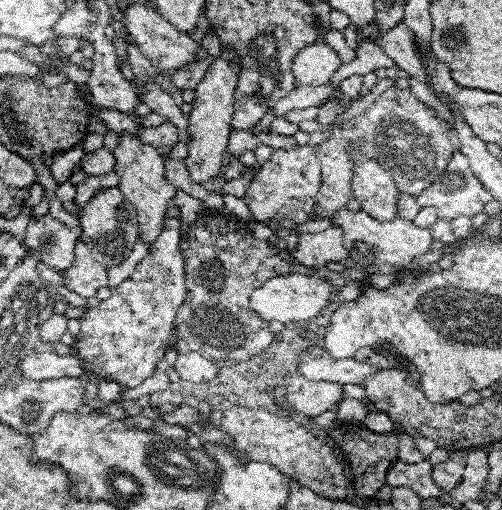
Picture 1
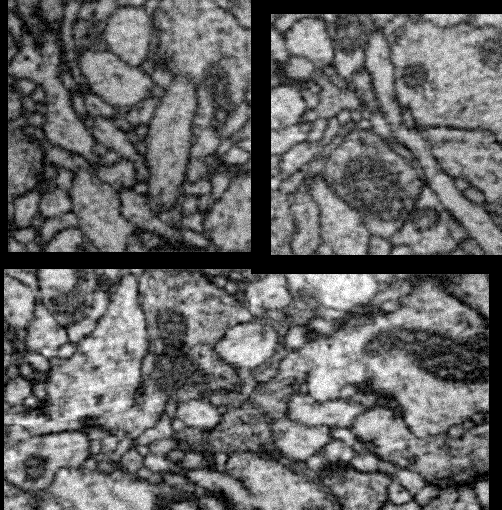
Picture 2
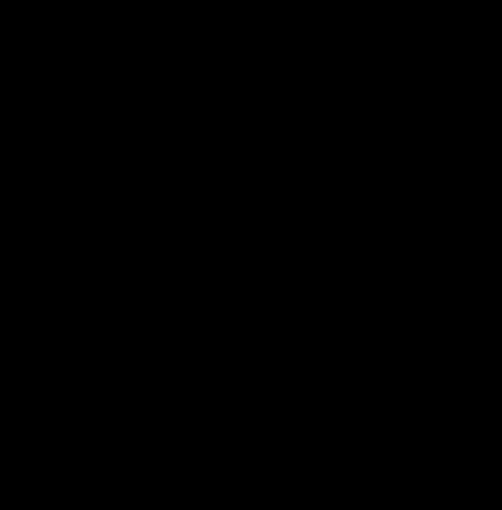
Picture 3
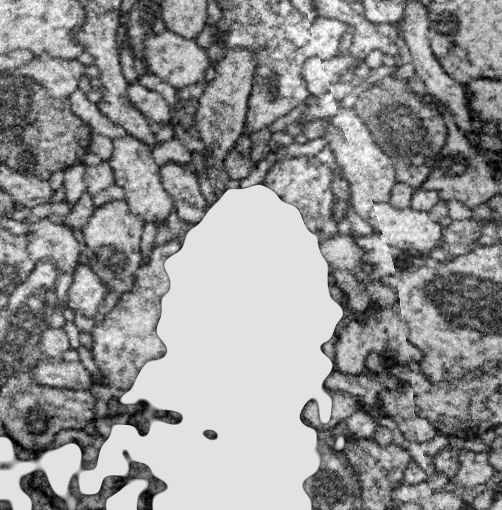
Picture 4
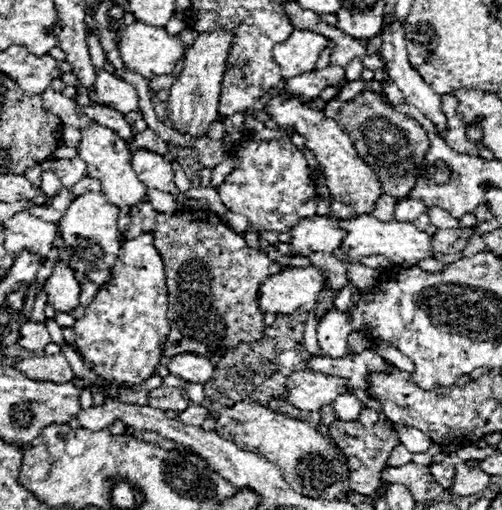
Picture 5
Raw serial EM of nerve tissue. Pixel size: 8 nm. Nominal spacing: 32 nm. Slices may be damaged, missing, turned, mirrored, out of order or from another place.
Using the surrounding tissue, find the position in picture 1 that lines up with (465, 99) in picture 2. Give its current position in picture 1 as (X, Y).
(501, 64)

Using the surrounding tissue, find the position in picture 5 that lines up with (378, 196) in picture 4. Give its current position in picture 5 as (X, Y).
(362, 208)

